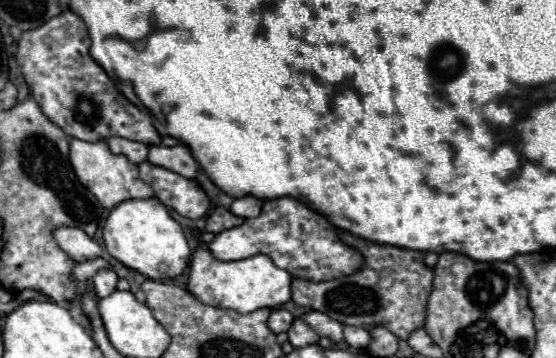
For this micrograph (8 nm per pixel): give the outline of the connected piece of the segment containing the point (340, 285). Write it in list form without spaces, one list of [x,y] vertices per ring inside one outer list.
[[[337,229],[337,235],[345,245],[357,249],[363,255],[363,267],[357,273],[321,283],[293,277],[293,301],[307,309],[321,311],[343,325],[355,327],[383,325],[399,339],[407,339],[411,331],[423,327],[425,305],[433,281],[433,271],[423,261],[425,255],[421,251],[377,245],[341,229]]]

